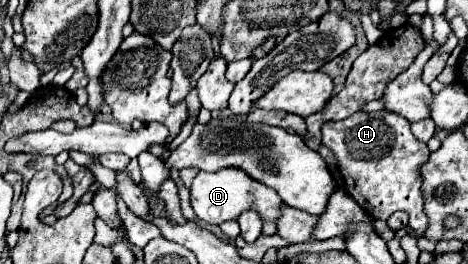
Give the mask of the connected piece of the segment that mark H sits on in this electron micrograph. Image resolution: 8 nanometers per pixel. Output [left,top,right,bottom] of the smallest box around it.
[321,110,429,236]

